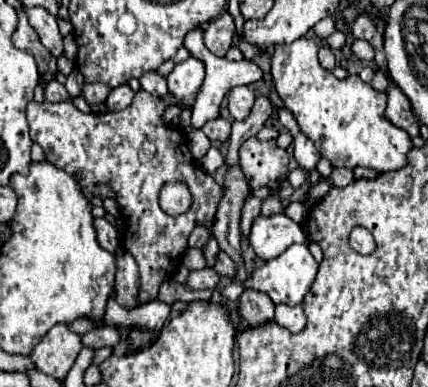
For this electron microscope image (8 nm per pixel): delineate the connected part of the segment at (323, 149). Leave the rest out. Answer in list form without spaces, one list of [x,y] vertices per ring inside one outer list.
[[[300,37],[290,45],[276,45],[272,77],[278,95],[296,117],[300,131],[334,167],[354,169],[360,165],[378,173],[406,167],[406,153],[412,149],[412,139],[384,117],[386,93],[374,91],[358,75],[336,79],[332,71],[318,63],[318,45],[314,41]]]

